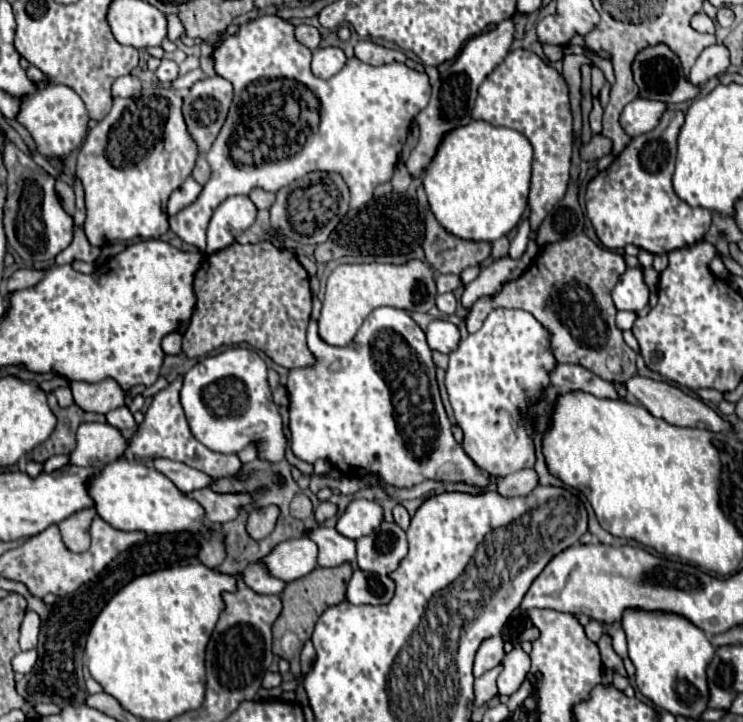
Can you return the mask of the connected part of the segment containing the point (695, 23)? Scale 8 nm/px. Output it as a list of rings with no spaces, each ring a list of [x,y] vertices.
[[[696,13],[690,21],[690,27],[694,27],[698,33],[714,33],[714,23],[710,17],[702,15],[702,13]]]

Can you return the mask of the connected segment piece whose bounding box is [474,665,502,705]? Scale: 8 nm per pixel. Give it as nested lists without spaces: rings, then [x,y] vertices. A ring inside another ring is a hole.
[[[502,665],[486,671],[486,675],[478,677],[476,683],[474,683],[474,695],[476,695],[476,705],[484,705],[488,703],[494,695],[498,695],[498,689],[496,689],[496,677],[498,673],[502,671]]]

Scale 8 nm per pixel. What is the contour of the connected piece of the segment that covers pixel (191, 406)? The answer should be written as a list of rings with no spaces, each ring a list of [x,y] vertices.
[[[232,347],[218,355],[204,357],[186,375],[182,387],[182,407],[186,411],[194,437],[216,453],[238,453],[256,441],[260,459],[282,461],[286,437],[282,433],[282,417],[272,401],[266,379],[266,363],[256,351]]]

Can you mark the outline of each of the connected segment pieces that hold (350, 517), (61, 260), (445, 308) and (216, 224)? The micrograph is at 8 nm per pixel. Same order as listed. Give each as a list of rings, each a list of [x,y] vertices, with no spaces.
[[[354,499],[348,505],[348,509],[338,517],[336,529],[350,539],[360,539],[362,535],[370,535],[370,531],[378,529],[382,521],[384,515],[378,503],[366,499]]]
[[[74,229],[74,241],[70,243],[68,249],[64,249],[62,253],[58,253],[56,257],[56,265],[64,265],[64,263],[74,263],[74,261],[88,261],[94,263],[100,257],[100,247],[94,247],[88,243],[84,231]]]
[[[442,293],[442,295],[436,295],[436,307],[446,313],[446,315],[452,315],[456,313],[456,307],[458,307],[458,301],[452,293]]]
[[[228,197],[212,215],[208,225],[206,253],[216,253],[236,241],[256,219],[256,205],[248,197]]]

